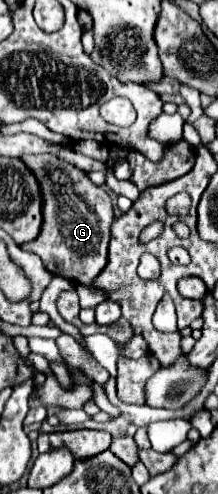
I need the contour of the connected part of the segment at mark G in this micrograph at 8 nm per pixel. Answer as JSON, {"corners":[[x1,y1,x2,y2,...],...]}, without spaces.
{"corners":[[24,155,20,159,34,173,42,195,40,233,34,241,22,243,20,247,36,253,52,275,70,279,76,285,88,285,92,277,104,269,106,261,110,223,114,217,108,193,102,187,94,185,84,171,56,155]]}

